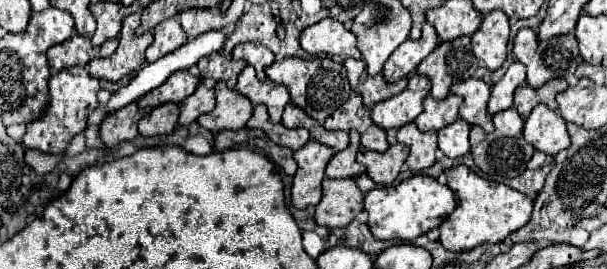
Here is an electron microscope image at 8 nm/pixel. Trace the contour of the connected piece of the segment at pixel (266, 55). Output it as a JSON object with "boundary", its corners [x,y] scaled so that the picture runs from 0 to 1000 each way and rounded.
{"boundary":[[[425,156],[392,164],[386,178],[386,193],[382,193],[382,216],[386,223],[405,223],[412,245],[418,245],[425,297],[435,297],[438,290],[435,260],[451,230],[451,201],[438,171],[425,164]]]}

